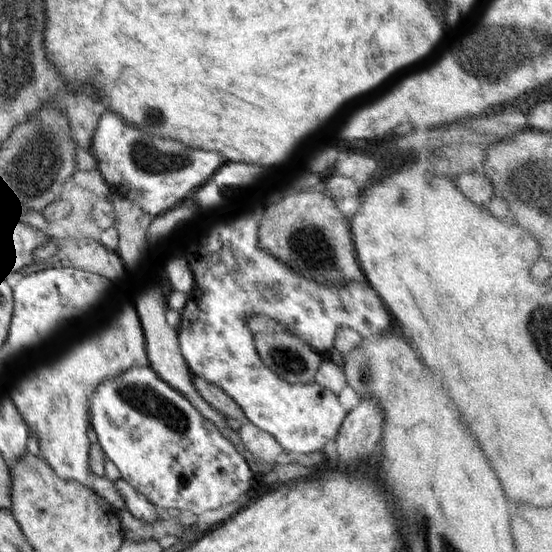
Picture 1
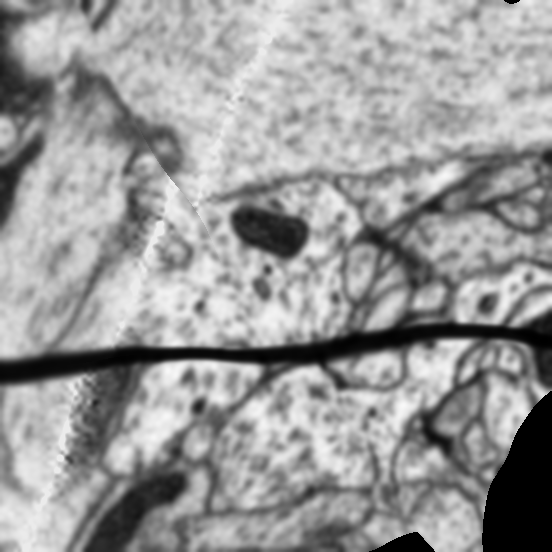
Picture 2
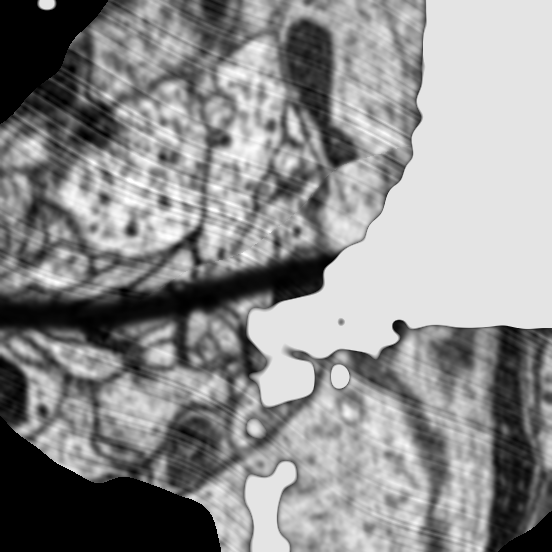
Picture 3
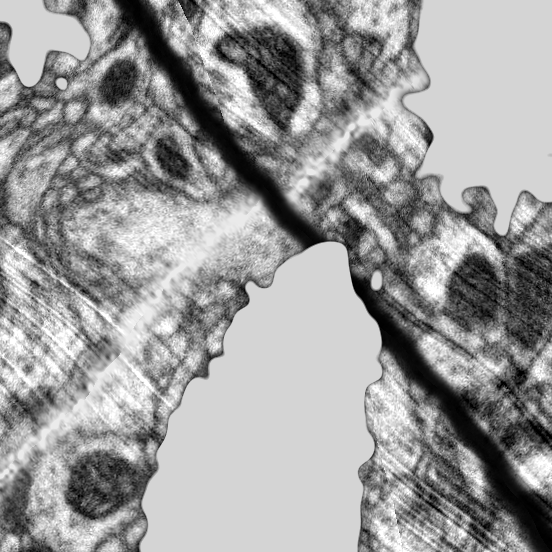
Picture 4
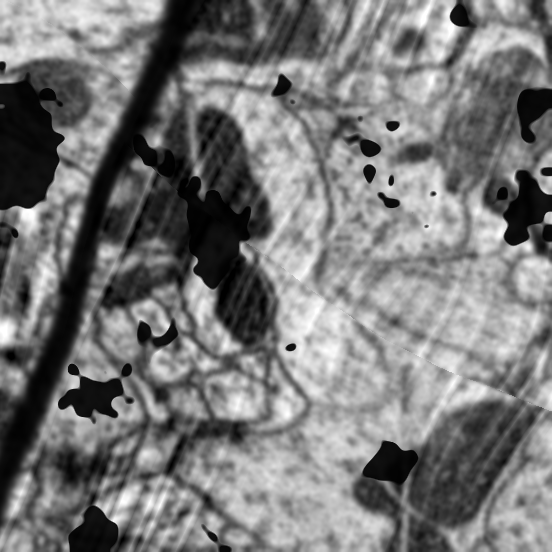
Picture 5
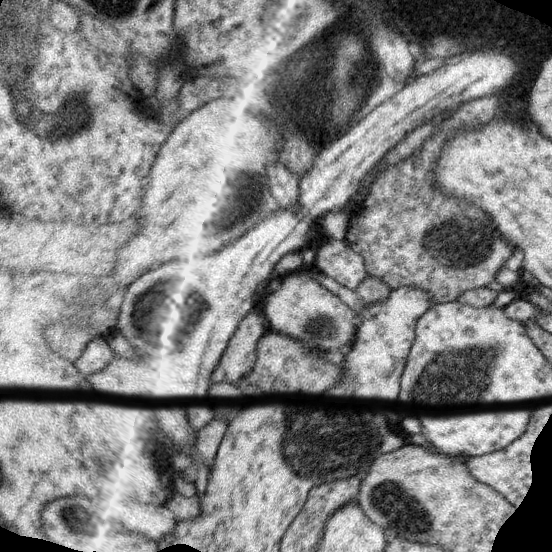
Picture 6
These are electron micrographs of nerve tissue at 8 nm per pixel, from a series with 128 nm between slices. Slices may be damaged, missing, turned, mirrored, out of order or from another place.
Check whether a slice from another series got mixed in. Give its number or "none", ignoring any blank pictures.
4

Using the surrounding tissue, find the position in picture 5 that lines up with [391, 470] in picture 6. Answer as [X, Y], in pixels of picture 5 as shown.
[19, 378]

